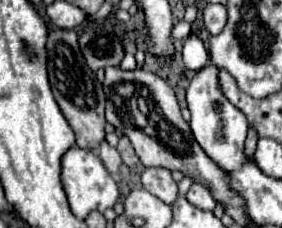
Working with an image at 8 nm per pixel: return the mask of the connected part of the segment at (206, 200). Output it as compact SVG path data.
M193 183L191 185L191 189L187 193L187 199L189 199L189 203L193 203L195 207L201 207L205 211L213 211L215 205L217 205L217 201L211 195L211 191L205 185L201 185L201 183Z

